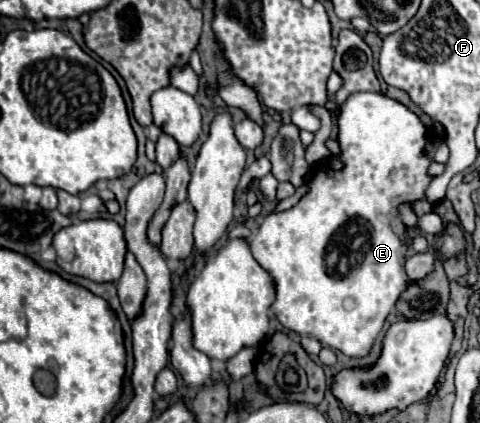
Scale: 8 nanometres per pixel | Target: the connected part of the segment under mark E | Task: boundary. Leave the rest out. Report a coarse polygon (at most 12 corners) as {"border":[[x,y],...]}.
{"border":[[350,95],[344,169],[250,251],[286,329],[366,357],[400,293],[426,127]]}

